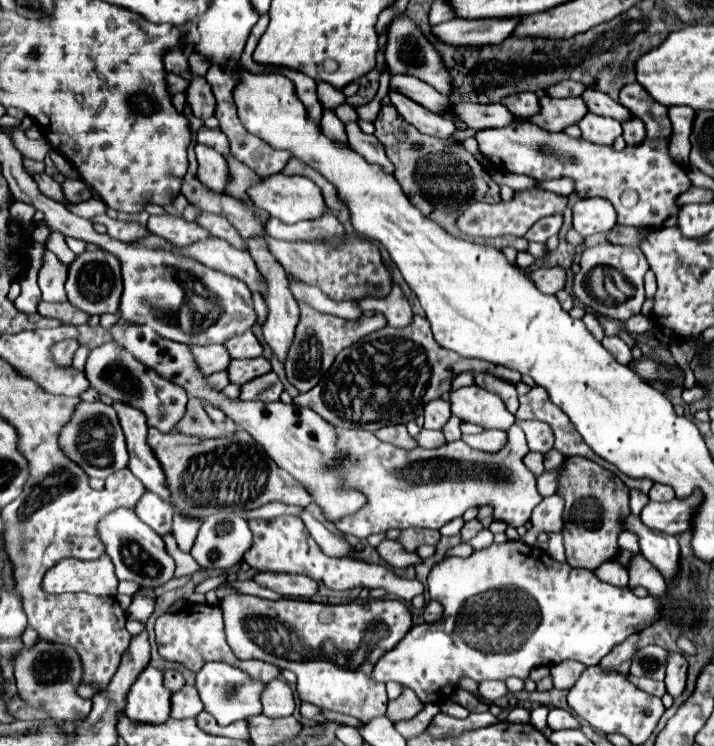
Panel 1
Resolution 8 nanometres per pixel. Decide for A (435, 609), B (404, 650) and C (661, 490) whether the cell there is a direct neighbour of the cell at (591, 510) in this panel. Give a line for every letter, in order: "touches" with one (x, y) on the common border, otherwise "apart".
A: apart
B: touches (579, 567)
C: apart

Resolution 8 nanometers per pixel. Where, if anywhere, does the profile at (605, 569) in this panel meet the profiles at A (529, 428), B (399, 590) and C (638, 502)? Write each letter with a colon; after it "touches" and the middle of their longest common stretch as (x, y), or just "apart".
A: apart
B: apart
C: apart

